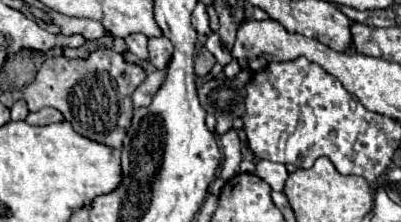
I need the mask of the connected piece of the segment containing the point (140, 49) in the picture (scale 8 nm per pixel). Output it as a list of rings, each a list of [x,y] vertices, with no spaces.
[[[131,34],[131,36],[125,38],[125,42],[127,42],[129,52],[133,52],[139,60],[147,60],[149,58],[149,52],[147,52],[149,38],[145,34]]]

